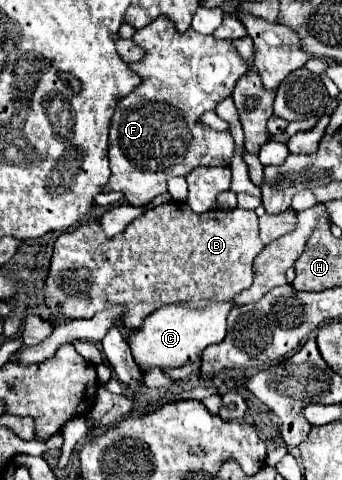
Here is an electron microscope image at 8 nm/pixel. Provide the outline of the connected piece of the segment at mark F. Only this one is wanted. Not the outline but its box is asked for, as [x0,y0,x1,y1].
[107,17,251,207]

